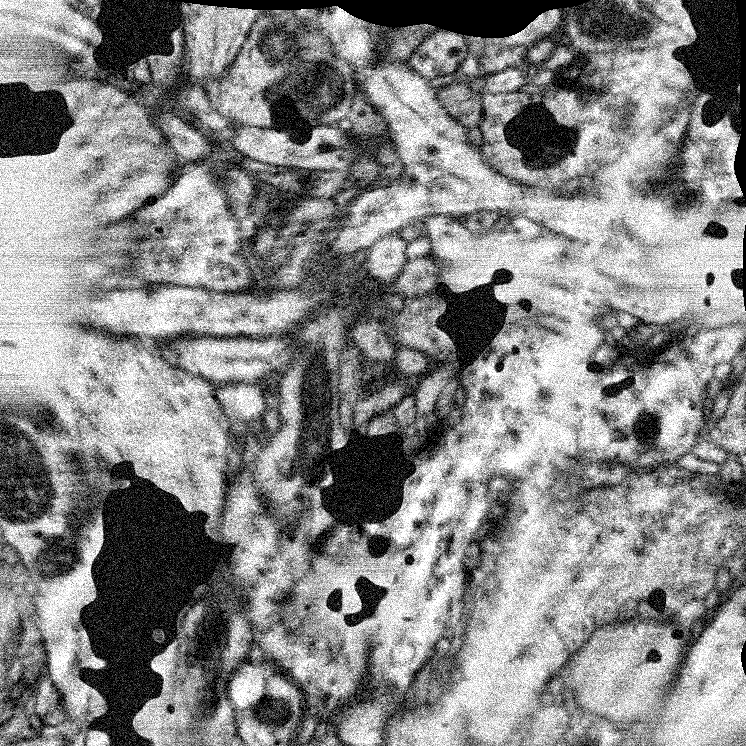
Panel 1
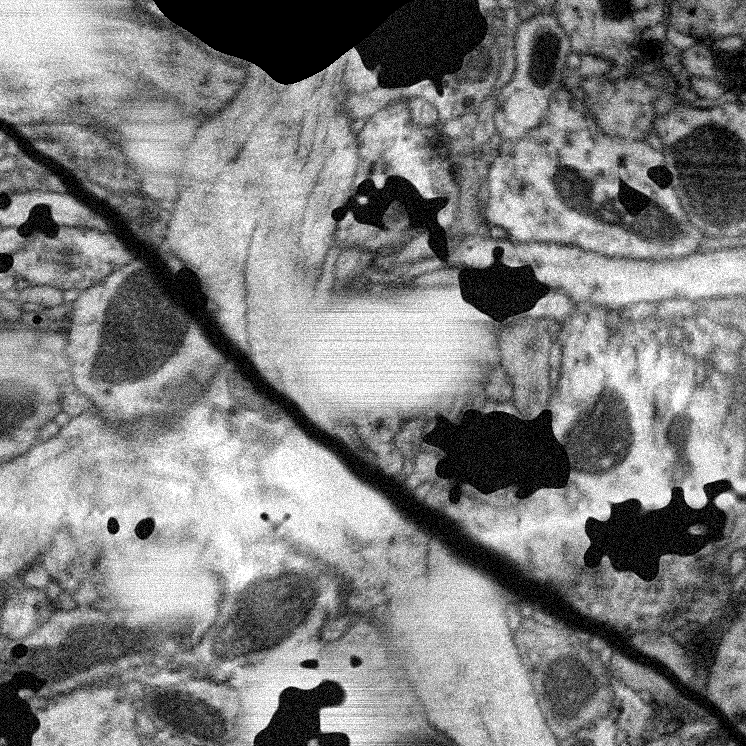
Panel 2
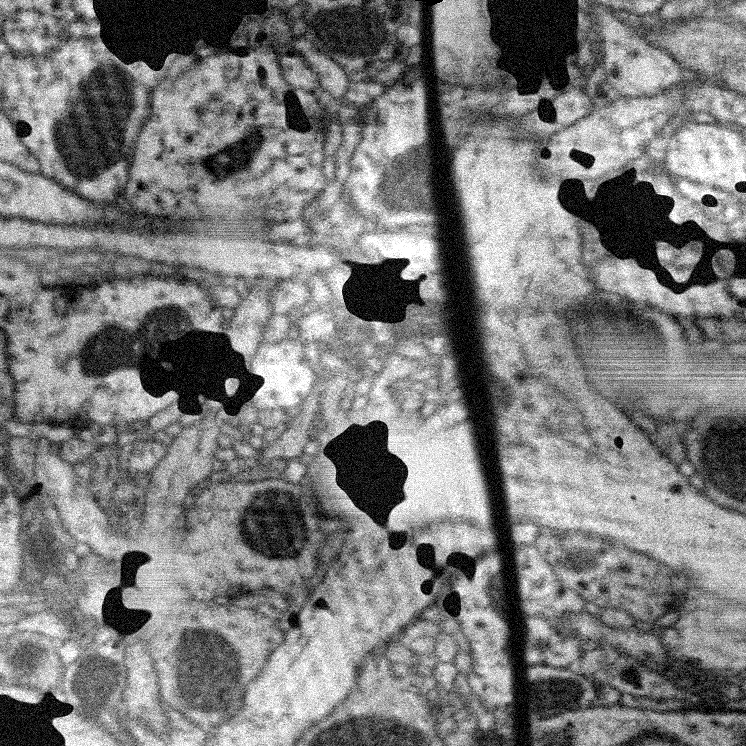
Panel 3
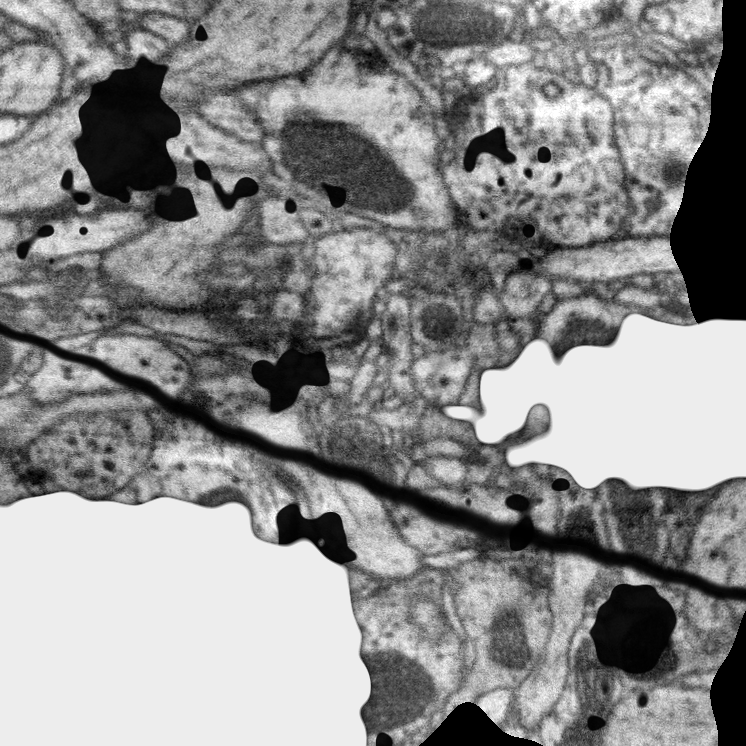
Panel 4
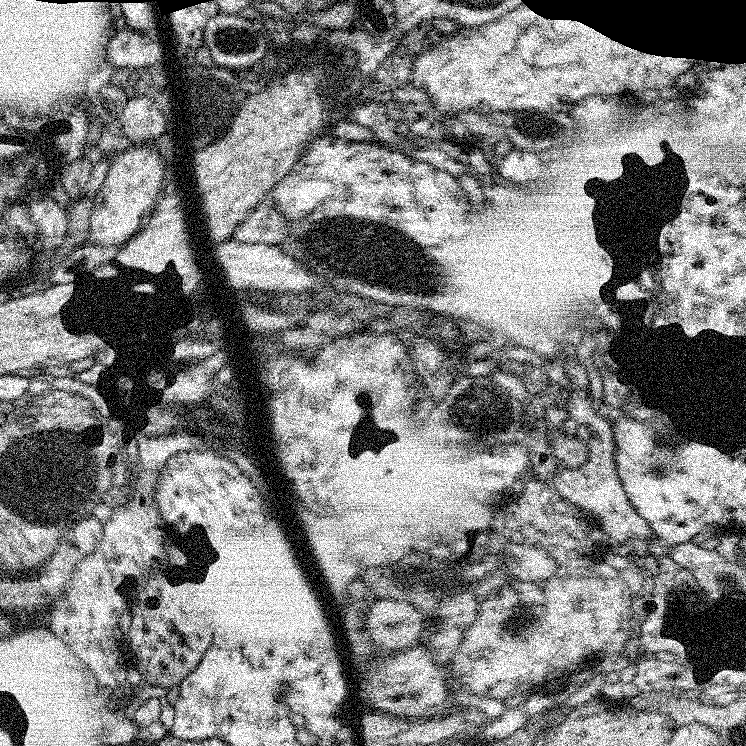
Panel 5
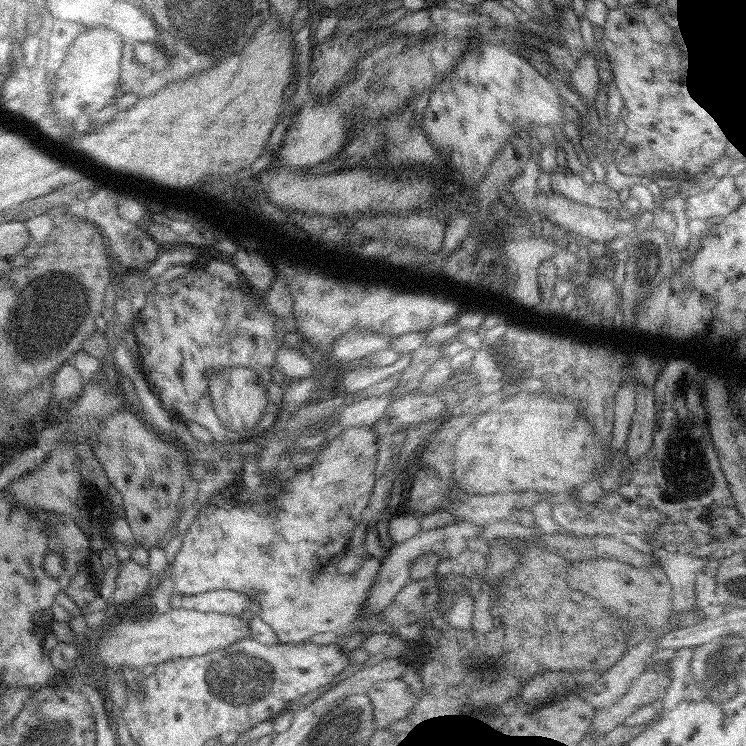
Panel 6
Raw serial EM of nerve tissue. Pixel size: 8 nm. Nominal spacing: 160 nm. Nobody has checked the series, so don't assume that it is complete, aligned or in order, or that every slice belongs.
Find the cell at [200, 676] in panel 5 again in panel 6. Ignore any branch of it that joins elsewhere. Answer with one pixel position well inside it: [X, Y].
[283, 561]

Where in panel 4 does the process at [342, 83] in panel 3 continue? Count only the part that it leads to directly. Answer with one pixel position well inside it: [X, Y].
[512, 52]

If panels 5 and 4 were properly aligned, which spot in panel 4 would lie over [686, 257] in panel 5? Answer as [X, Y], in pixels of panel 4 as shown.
[637, 164]

